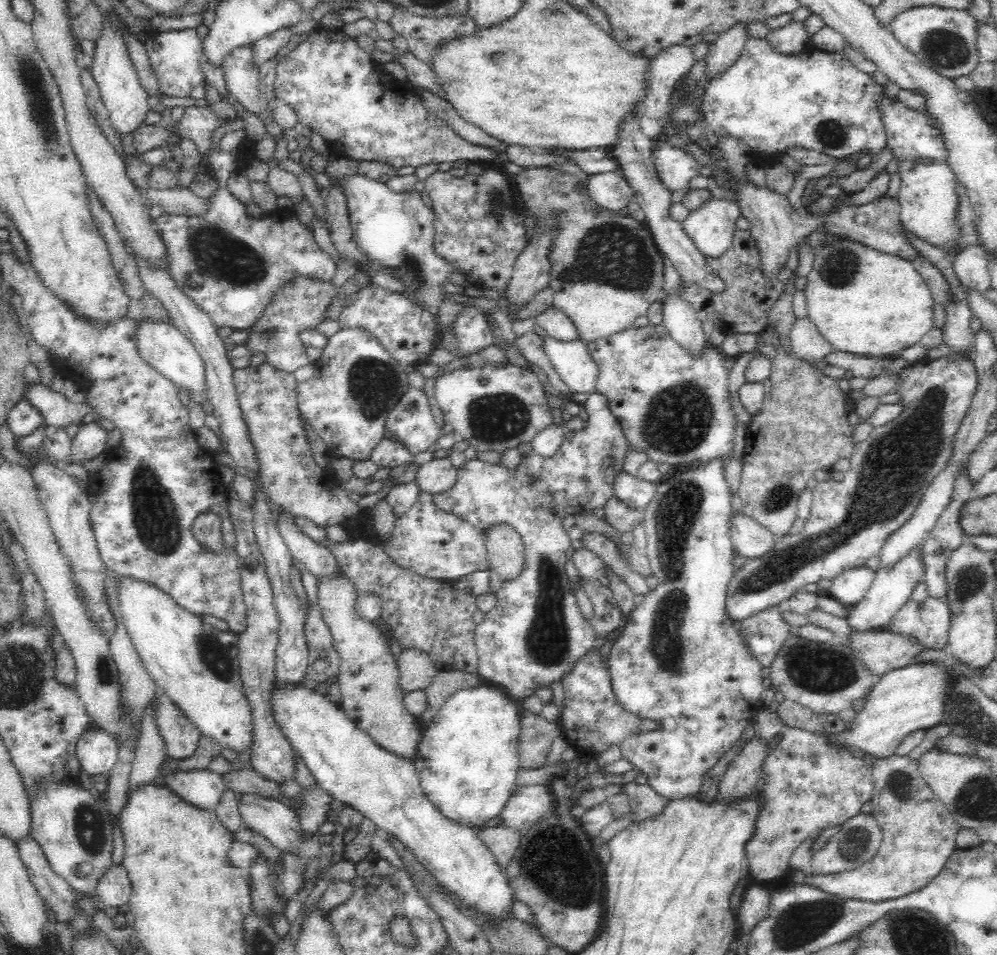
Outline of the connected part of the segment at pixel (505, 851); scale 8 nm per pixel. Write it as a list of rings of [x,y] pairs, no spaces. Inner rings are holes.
[[[498,825],[480,829],[478,838],[482,839],[486,847],[490,849],[496,864],[500,865],[502,870],[506,870],[515,850],[519,848],[522,835],[516,828]]]

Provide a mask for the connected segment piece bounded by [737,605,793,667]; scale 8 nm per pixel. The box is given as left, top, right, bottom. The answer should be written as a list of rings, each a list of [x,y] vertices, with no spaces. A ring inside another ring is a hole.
[[[774,605],[737,623],[742,640],[763,667],[772,664],[784,639],[793,632],[781,612],[782,609]]]

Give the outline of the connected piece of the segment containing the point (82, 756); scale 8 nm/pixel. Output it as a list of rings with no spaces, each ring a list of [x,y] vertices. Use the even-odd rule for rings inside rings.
[[[90,729],[76,744],[81,770],[89,775],[109,773],[118,758],[118,742],[108,732]]]

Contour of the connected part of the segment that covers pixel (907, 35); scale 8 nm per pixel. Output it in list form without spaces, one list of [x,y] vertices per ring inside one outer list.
[[[918,6],[898,14],[888,27],[902,47],[942,76],[951,79],[968,77],[980,60],[976,43],[977,22],[967,10]]]

